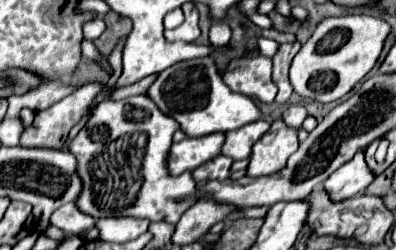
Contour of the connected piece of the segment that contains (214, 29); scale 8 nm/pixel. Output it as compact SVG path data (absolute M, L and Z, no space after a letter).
M216 23L210 27L210 43L228 43L232 37L232 29L226 23Z

